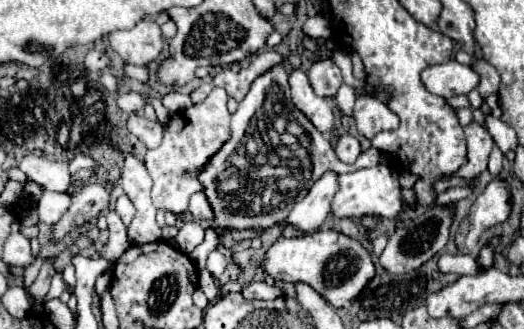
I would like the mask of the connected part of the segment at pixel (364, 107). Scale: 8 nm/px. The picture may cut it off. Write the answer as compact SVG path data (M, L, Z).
M359 96L355 102L353 116L357 120L357 130L365 138L373 138L381 130L395 130L399 128L399 116L389 110L387 104L379 102L373 96Z

